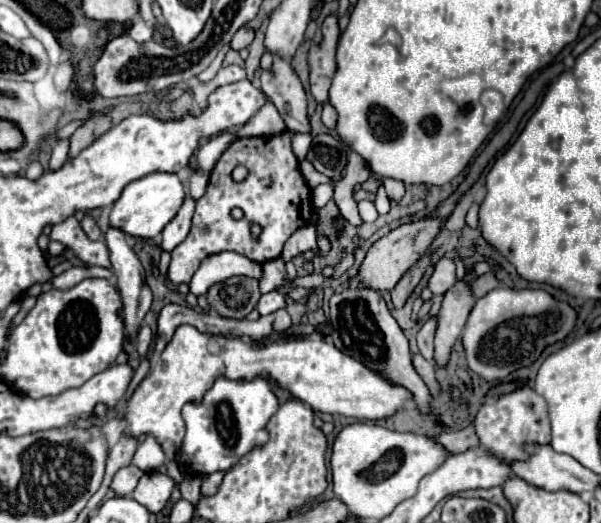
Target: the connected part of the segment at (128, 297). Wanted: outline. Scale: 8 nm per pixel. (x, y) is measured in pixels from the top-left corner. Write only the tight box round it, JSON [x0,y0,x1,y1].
[105,225,151,337]

